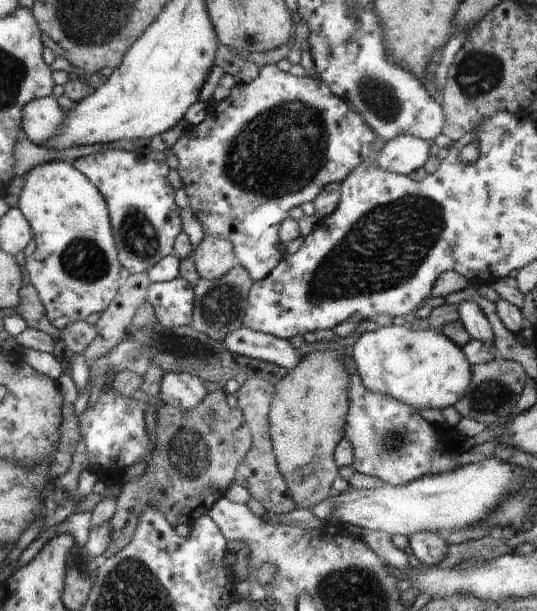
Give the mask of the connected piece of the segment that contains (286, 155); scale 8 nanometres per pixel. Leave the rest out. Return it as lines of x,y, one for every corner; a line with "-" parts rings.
275,64
266,65
260,68
259,75
249,83
239,83
233,87
229,98
213,107
213,113
208,113
198,125
190,125
184,131
179,140
172,146
172,151
179,159
177,169
181,177
182,188
191,199
193,215
199,220
204,229
204,235
223,236
230,240
235,248
238,263
248,269
253,281
262,280
272,273
279,265
281,251
279,251
279,225
282,225
285,217
289,217
287,211
293,207
299,207
303,203
313,202
319,197
330,183
342,183
364,159
373,157
373,143
377,139
376,132
365,123
365,120
357,113
349,109
343,99
337,97
324,80
316,80
311,75
298,77
279,70

